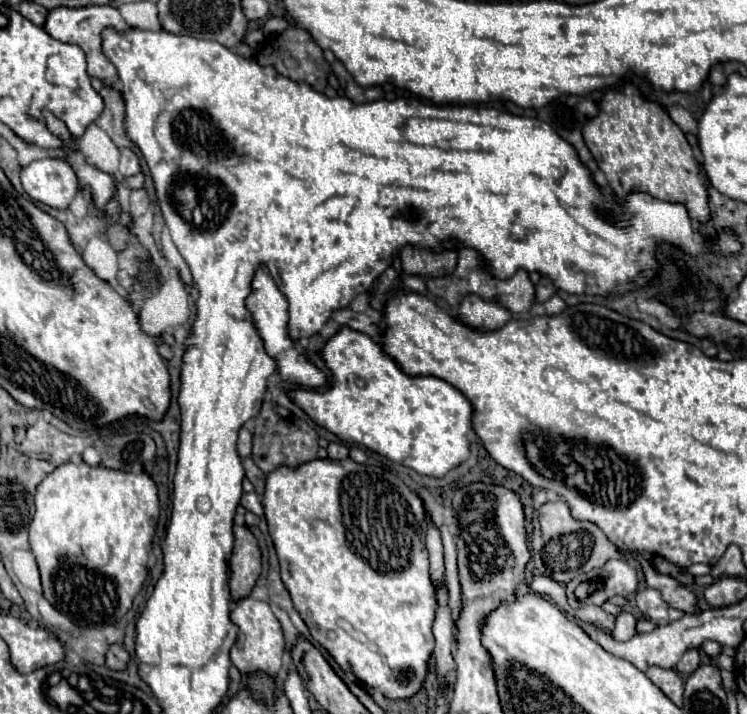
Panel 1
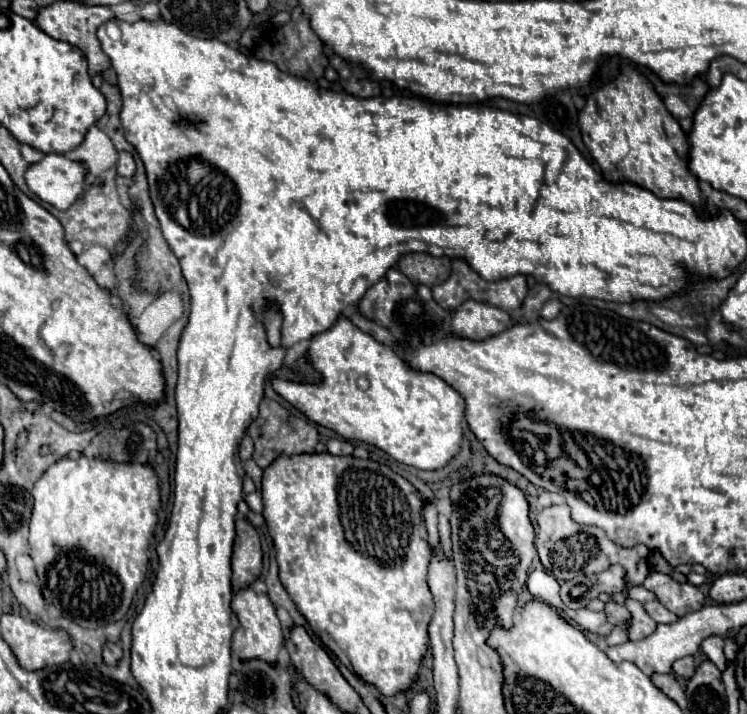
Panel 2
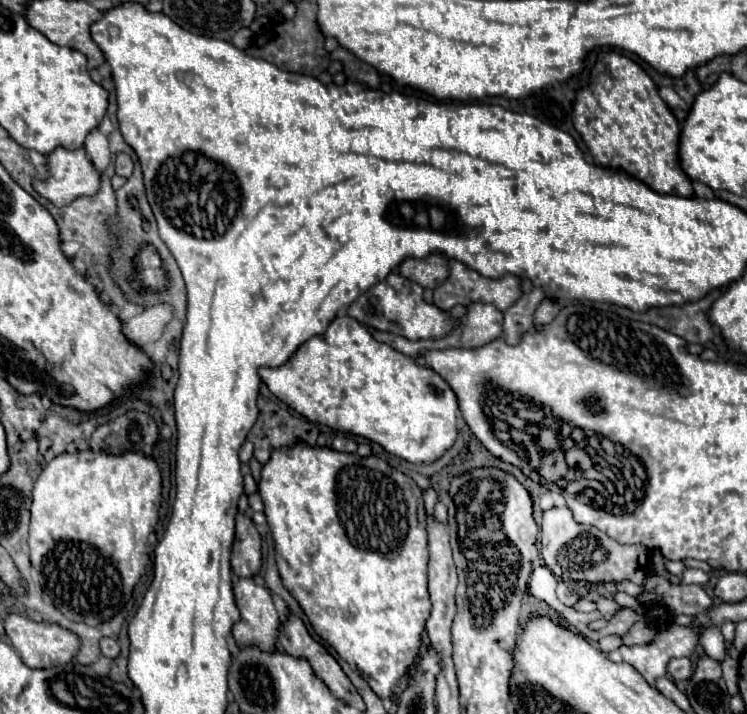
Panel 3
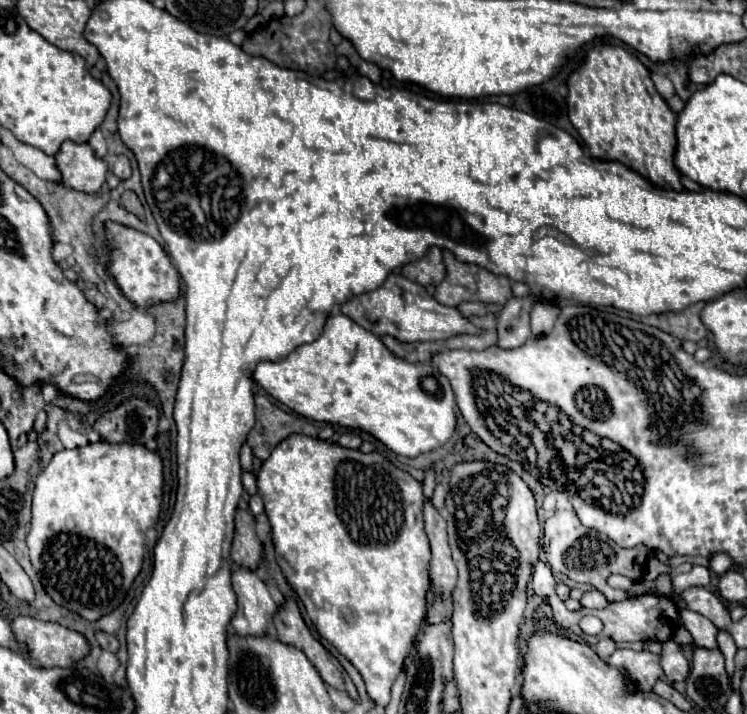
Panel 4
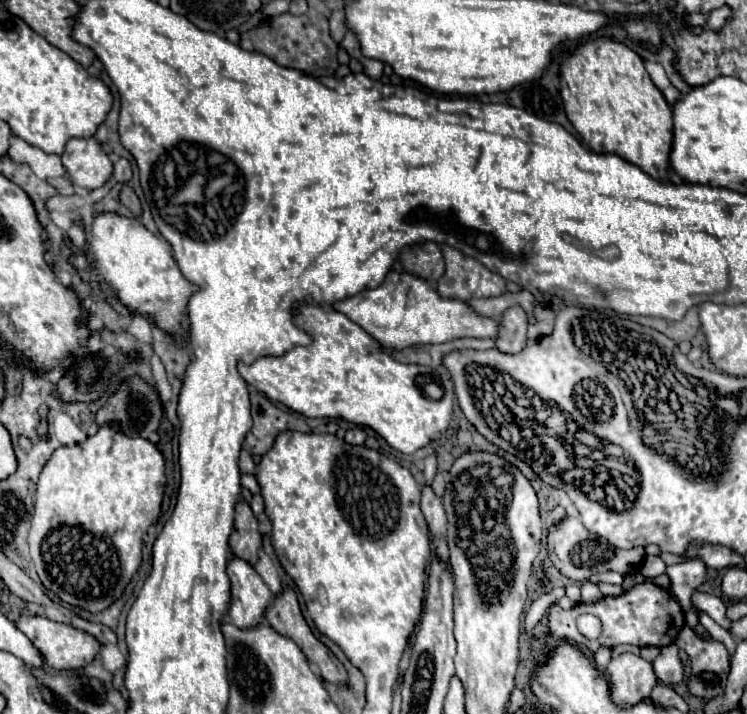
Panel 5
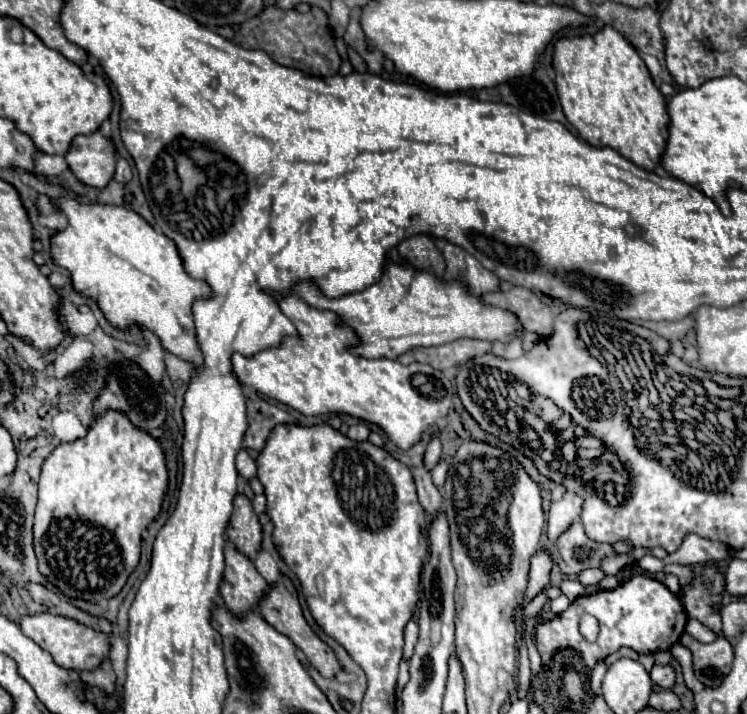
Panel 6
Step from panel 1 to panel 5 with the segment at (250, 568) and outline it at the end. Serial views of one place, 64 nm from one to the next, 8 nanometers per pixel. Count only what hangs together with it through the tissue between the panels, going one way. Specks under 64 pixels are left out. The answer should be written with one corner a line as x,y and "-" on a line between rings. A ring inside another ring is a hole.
236,502
236,514
234,514
234,532
230,534
230,548
234,556
256,564
258,550
262,546
262,536
258,532
258,520
248,506
248,502

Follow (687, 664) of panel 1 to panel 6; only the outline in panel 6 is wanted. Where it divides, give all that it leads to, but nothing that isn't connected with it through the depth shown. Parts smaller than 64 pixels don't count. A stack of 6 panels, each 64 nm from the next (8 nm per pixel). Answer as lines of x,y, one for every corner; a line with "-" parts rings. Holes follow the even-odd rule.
654,666
652,672
650,672
650,678
652,678
652,684
654,686
664,688
664,690
670,690
674,686
676,674
674,674
674,668
672,666

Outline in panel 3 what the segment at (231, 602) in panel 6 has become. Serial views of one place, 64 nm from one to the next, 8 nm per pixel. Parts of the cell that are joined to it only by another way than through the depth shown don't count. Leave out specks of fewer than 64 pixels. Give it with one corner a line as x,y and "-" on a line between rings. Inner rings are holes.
238,578
234,582
234,598
240,608
240,620
232,626
234,640
238,644
274,650
280,618
268,588
256,586
254,578

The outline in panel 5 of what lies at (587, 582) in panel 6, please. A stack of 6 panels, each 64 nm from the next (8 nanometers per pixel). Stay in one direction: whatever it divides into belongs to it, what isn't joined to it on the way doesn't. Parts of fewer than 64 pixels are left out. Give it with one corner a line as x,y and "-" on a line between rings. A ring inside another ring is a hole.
602,572
602,574
592,574
588,578
590,582
610,582
610,584
622,584
622,574
618,572

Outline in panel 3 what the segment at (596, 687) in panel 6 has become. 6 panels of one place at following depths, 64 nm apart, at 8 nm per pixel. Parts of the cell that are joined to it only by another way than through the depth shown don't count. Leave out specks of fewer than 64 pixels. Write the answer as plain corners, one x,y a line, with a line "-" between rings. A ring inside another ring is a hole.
604,636
604,638
598,642
598,646
600,646
600,650
602,650
604,654
608,654
608,652
616,650
618,646
622,646
622,640
620,640
618,636

